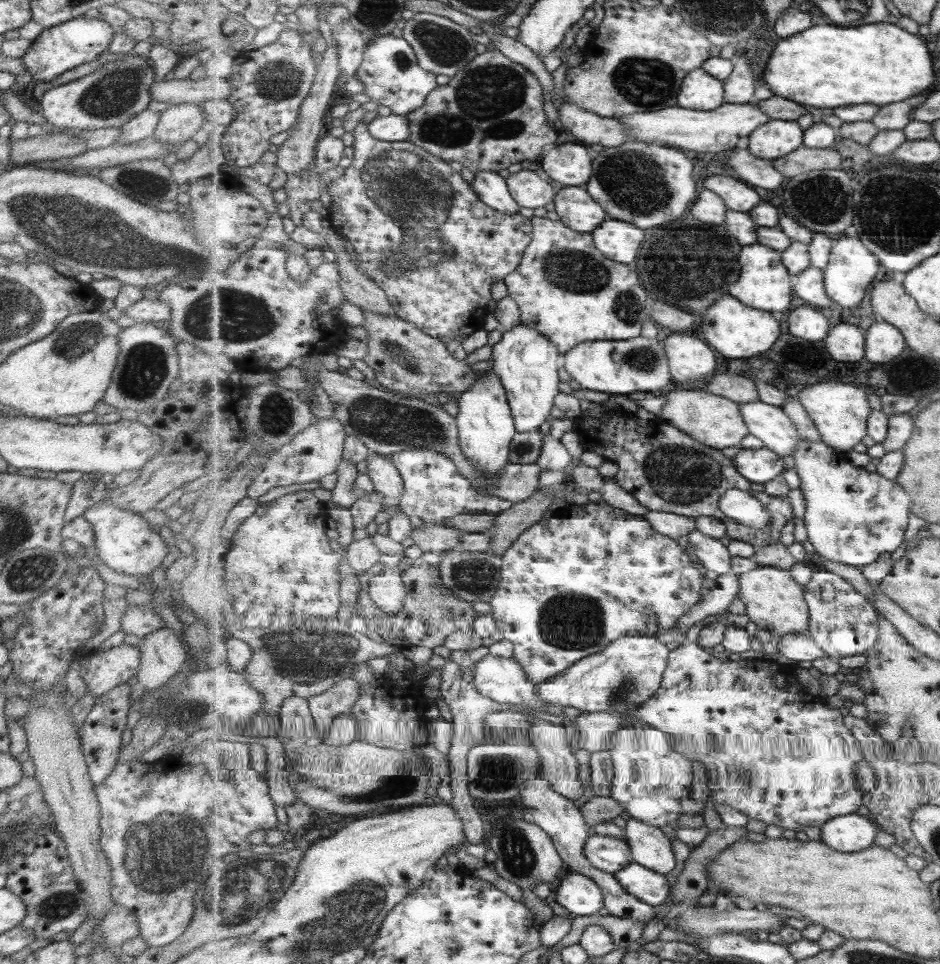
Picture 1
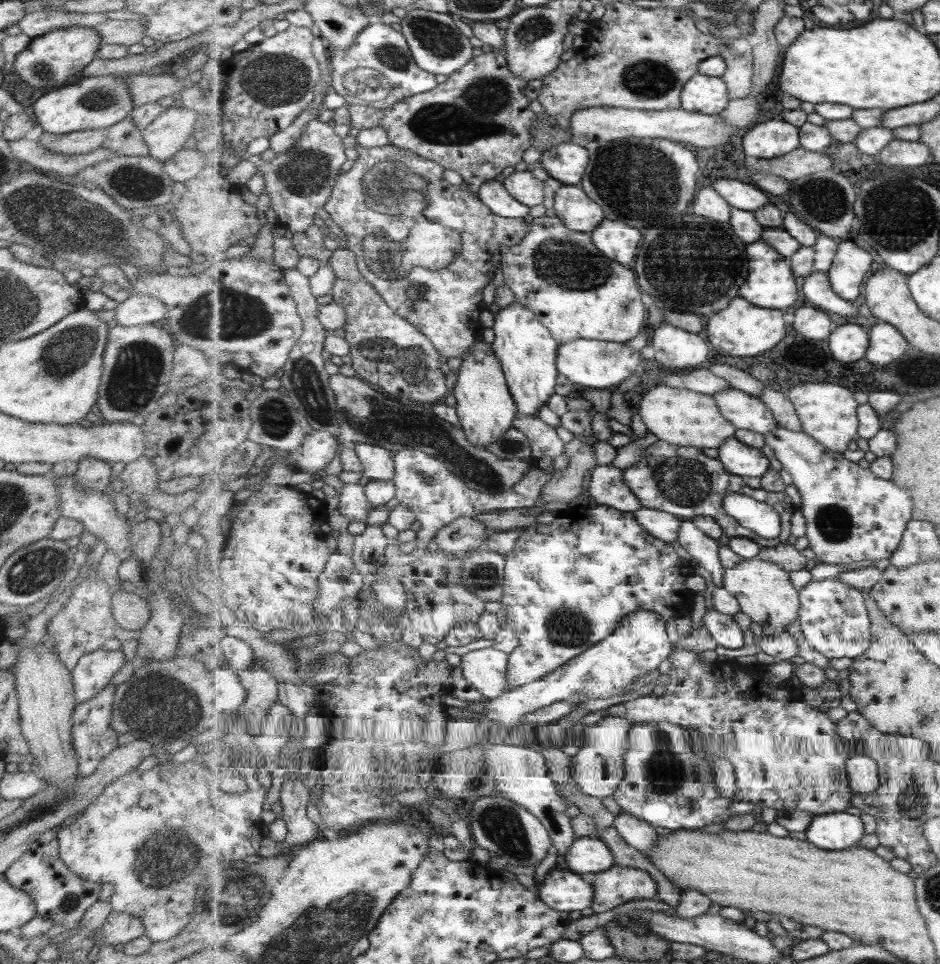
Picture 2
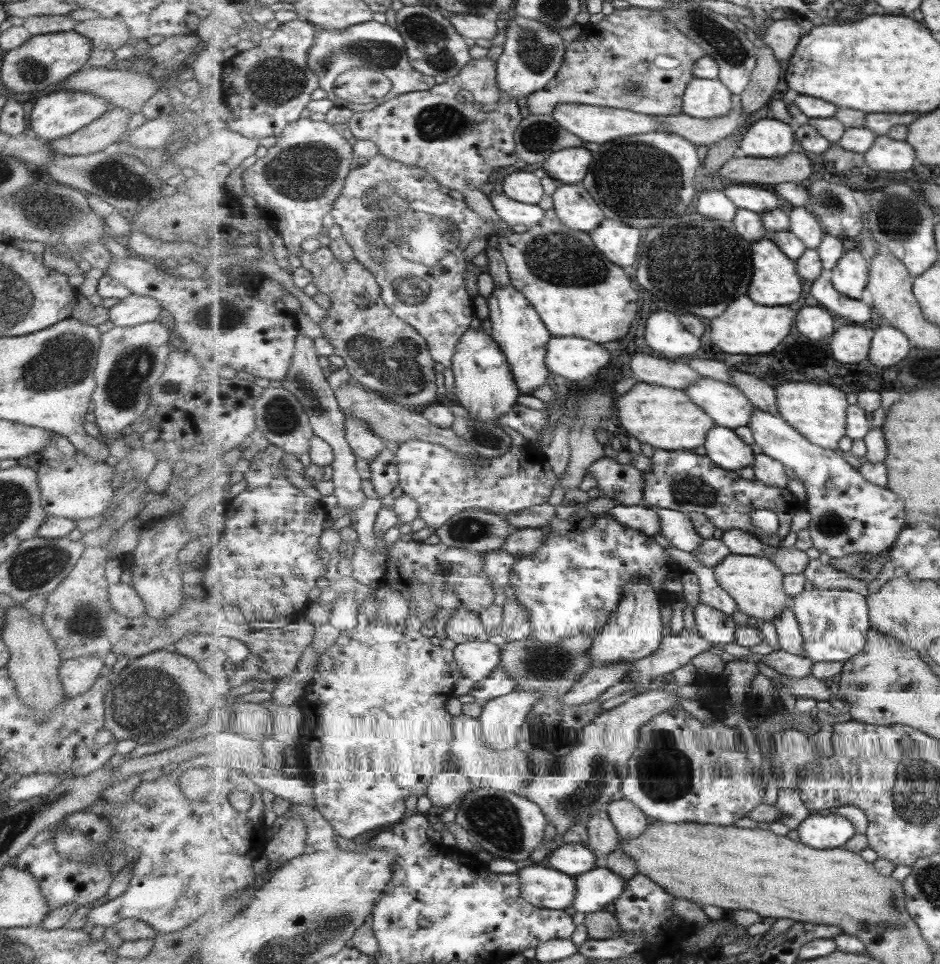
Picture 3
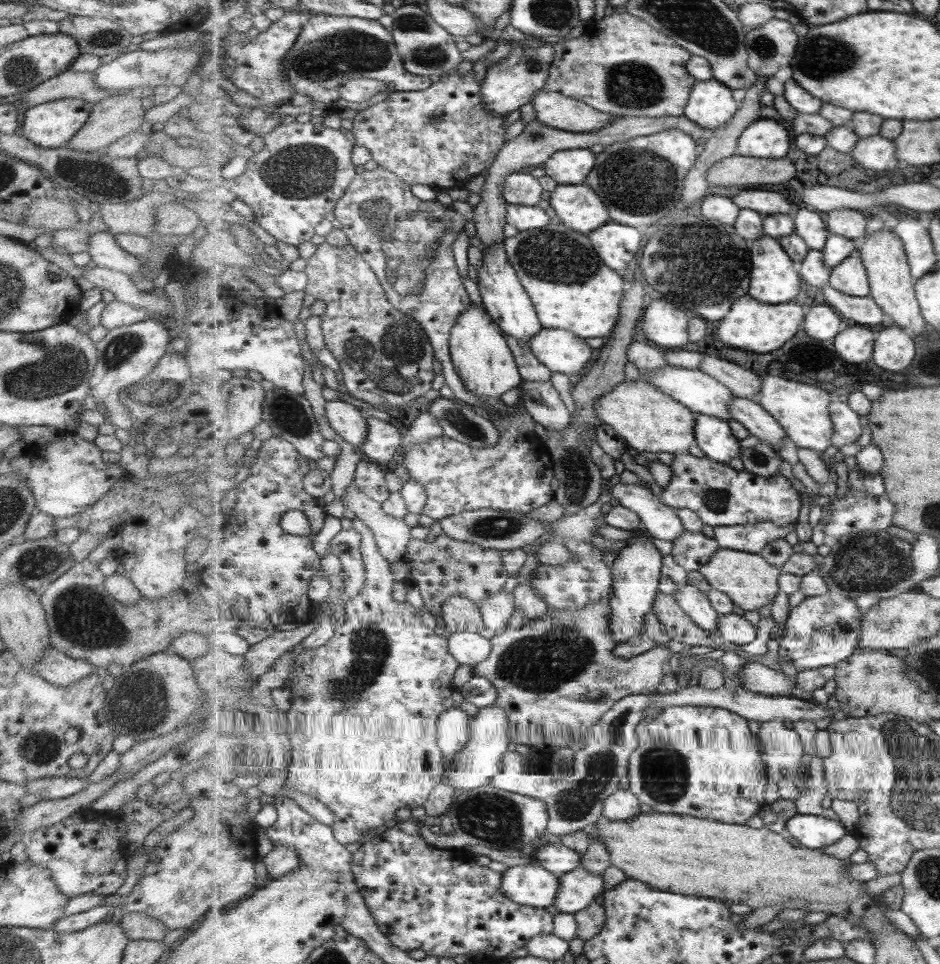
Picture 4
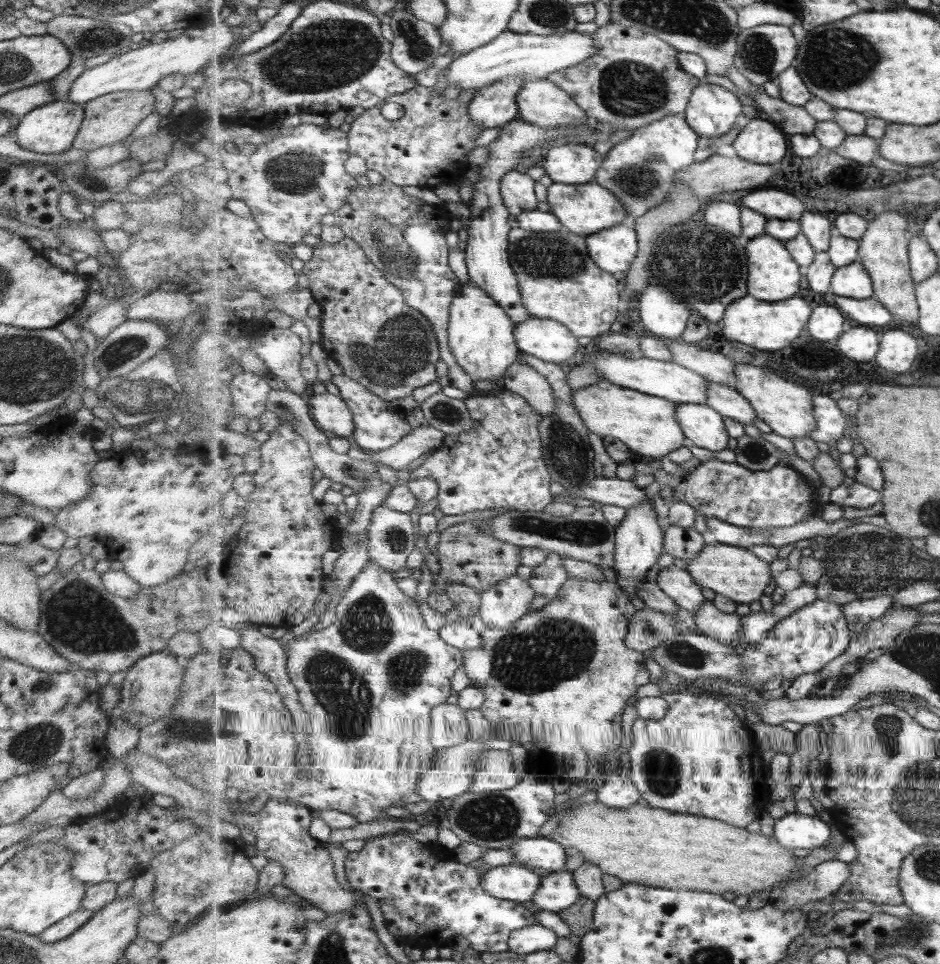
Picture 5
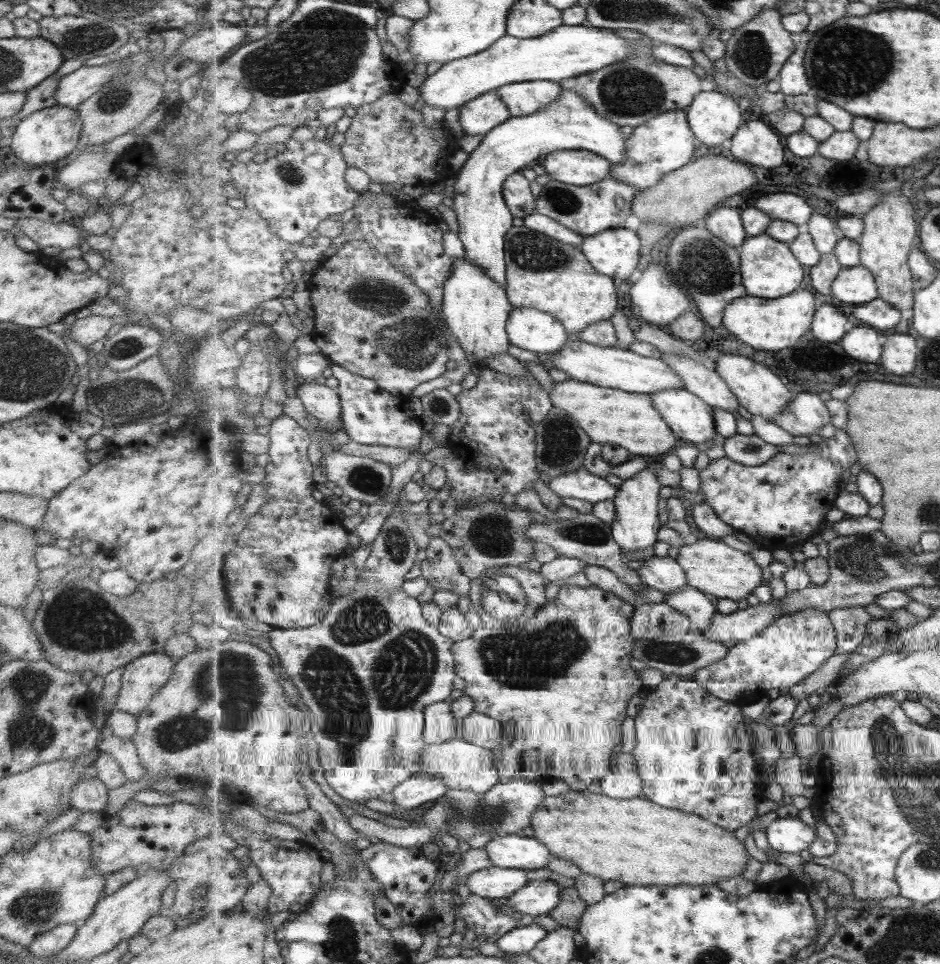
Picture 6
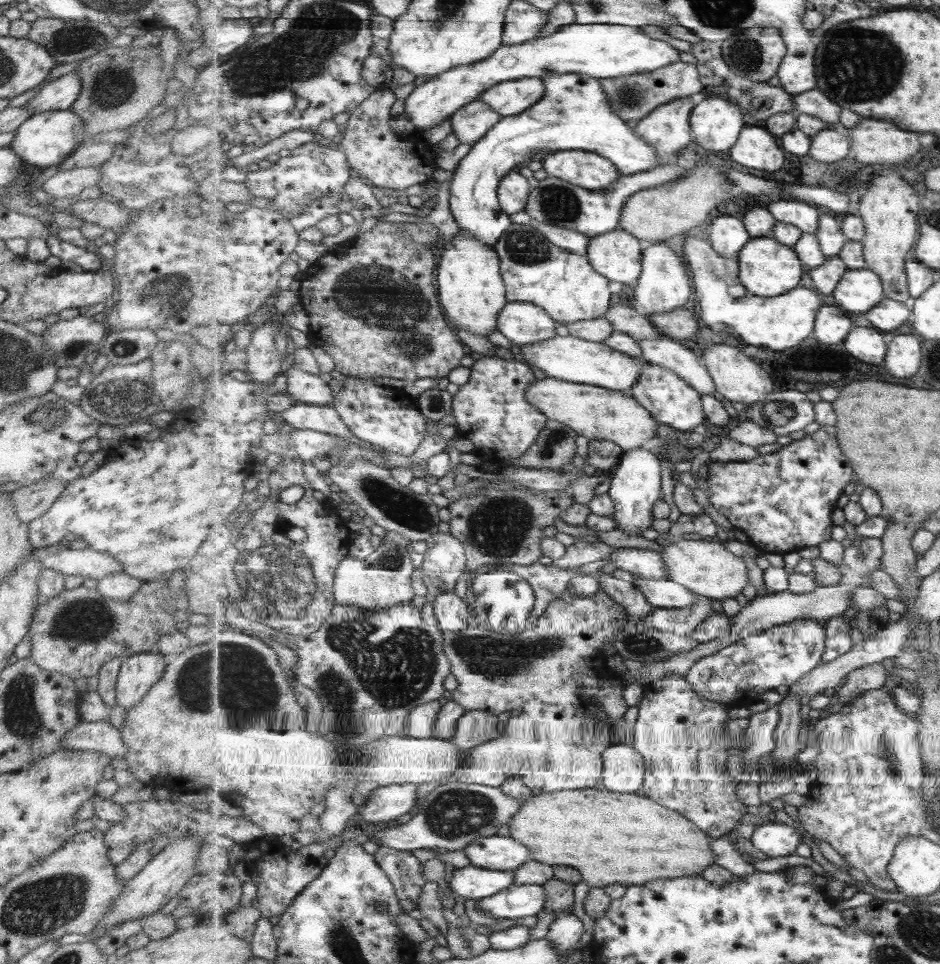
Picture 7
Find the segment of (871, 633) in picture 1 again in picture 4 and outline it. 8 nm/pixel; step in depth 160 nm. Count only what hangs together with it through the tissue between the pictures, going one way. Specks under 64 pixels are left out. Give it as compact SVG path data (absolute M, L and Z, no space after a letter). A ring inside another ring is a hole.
M833 592L806 597L790 612L778 655L787 659L799 673L825 666L837 667L837 664L850 659L859 650L862 618L862 609L858 607L855 598Z

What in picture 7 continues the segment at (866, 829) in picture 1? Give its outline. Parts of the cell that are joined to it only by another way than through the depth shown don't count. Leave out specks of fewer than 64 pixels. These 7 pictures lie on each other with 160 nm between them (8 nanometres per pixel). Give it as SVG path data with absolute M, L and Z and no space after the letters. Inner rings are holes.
M769 822L754 829L750 842L770 858L779 858L779 856L796 854L797 846L805 840L793 827L783 823Z

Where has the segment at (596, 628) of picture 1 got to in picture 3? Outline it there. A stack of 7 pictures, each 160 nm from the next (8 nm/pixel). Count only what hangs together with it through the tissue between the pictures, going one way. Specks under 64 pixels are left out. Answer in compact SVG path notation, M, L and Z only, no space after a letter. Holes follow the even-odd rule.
M605 512L595 515L592 527L578 529L575 525L567 535L548 532L546 543L537 552L518 557L517 564L512 568L510 586L515 590L515 598L529 609L534 628L534 633L529 638L535 638L539 648L555 648L563 640L583 636L583 633L588 633L593 638L601 635L603 627L621 603L626 584L635 577L647 577L651 580L656 591L661 594L662 602L670 606L675 602L677 594L665 594L666 579L678 579L684 572L684 567L678 565L668 549L657 544L653 537L621 524L610 512ZM498 667L489 674L489 678L475 683L470 695L475 698L475 702L487 704L490 700L506 696L513 691L517 691L517 683L511 679L511 674L507 673L503 667Z

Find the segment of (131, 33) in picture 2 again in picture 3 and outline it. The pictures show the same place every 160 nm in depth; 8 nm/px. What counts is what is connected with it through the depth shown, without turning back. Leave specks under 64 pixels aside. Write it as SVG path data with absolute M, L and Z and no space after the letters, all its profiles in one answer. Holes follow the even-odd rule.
M103 17L77 21L72 31L87 37L92 48L99 50L117 50L130 37L128 28L123 22Z

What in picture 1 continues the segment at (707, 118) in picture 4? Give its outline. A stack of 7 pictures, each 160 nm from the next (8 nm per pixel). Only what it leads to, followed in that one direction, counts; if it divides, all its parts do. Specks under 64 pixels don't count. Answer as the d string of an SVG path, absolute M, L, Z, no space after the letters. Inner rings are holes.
M703 67L687 75L678 105L686 109L712 111L726 103L726 84Z

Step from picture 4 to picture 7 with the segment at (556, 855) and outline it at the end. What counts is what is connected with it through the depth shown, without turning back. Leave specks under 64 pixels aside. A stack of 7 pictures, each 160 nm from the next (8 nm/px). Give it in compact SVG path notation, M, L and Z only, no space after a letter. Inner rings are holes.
M481 836L464 848L470 864L496 871L514 871L530 858L530 849L511 836Z

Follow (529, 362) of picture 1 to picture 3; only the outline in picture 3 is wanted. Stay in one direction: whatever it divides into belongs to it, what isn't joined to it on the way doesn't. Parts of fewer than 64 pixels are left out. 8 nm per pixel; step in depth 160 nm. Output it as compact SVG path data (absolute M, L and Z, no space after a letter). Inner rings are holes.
M513 285L495 286L488 298L489 320L492 322L492 335L506 352L522 394L533 394L535 388L547 384L550 369L546 365L547 345L553 338L550 329L527 300L527 296Z

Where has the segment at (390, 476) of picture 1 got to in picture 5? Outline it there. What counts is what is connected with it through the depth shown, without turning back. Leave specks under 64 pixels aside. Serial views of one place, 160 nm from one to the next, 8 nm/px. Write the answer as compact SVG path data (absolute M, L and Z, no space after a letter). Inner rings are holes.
M313 394L308 400L312 417L328 435L345 437L355 432L355 421L350 406L341 396Z

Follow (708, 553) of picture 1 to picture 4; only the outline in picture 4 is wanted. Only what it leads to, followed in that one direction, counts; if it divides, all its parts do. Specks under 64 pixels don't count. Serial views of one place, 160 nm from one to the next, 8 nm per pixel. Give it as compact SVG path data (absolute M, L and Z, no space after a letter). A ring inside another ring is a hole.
M604 480L603 489L610 490L612 497L621 506L636 512L643 526L655 539L672 542L686 530L675 509L661 502L647 486L617 483L609 487L609 482Z

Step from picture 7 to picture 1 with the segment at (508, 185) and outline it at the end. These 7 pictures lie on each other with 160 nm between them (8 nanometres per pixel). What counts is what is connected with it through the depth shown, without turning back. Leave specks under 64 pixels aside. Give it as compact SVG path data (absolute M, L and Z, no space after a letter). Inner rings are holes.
M523 169L510 174L507 178L508 188L513 199L523 208L544 208L554 202L556 186L541 180L533 170Z

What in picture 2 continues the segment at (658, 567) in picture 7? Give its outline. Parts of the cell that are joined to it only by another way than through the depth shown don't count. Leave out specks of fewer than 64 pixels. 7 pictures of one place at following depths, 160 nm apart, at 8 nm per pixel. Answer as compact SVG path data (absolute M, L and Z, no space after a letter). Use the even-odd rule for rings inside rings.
M717 609L706 611L702 624L708 628L711 637L718 642L719 647L737 650L743 648L745 638L743 630L735 622L733 616L719 612Z

